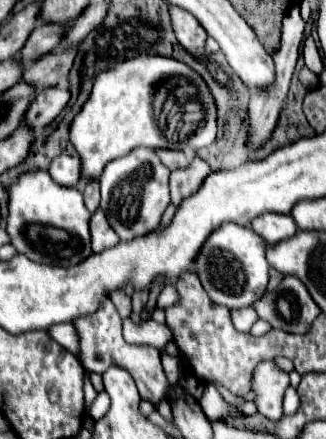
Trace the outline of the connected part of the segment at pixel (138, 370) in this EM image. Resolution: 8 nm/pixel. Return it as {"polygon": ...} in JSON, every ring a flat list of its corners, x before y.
{"polygon":[[106,298,94,314,88,314,84,318,76,318,72,324,78,334,78,350,80,350,78,356,80,356,82,366,88,372,102,374,102,370,116,364,116,366,130,372,130,376,134,378,134,382,138,386,140,396,144,400,152,402,154,406,158,406,158,402,164,398,164,394,168,390,168,380,164,376,162,362,160,362,160,350,156,350,152,346,134,346,122,338,122,318,110,298]]}

